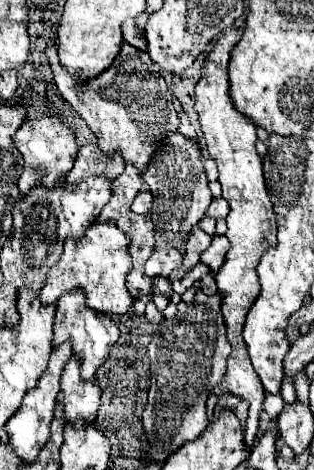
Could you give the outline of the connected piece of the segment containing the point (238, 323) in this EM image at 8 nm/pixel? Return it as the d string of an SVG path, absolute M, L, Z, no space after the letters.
M230 30L226 36L222 36L214 50L208 54L204 66L202 66L202 78L196 86L196 112L200 116L204 140L210 158L218 164L220 170L220 184L222 184L222 196L230 204L230 214L226 216L228 232L226 238L230 240L230 250L226 252L226 262L216 274L218 292L222 294L222 314L226 318L228 328L228 342L232 344L232 352L228 356L228 366L224 372L224 380L220 384L220 392L230 392L240 398L246 398L250 402L248 410L248 422L246 422L246 444L250 446L256 440L256 430L260 424L260 412L264 404L264 390L262 382L258 382L258 374L254 374L254 368L250 366L250 358L246 358L246 344L242 342L242 326L244 318L250 310L250 306L256 302L260 294L260 282L256 274L256 266L260 262L260 256L264 250L274 246L276 238L276 218L272 212L272 200L266 190L266 182L262 176L262 160L256 152L256 126L248 116L244 116L240 110L236 110L232 96L230 96L230 80L228 80L228 62L230 52L238 44L238 38L242 38L240 30Z

